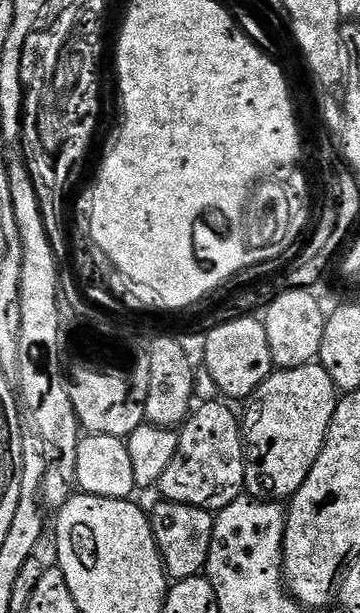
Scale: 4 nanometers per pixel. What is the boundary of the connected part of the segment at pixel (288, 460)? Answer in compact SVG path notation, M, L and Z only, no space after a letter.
M312 362L300 368L284 368L272 371L271 376L260 386L257 393L260 404L245 416L245 459L247 469L243 479L246 491L255 498L290 498L305 482L309 470L317 462L331 419L335 416L337 389L333 378L324 370L322 364Z

